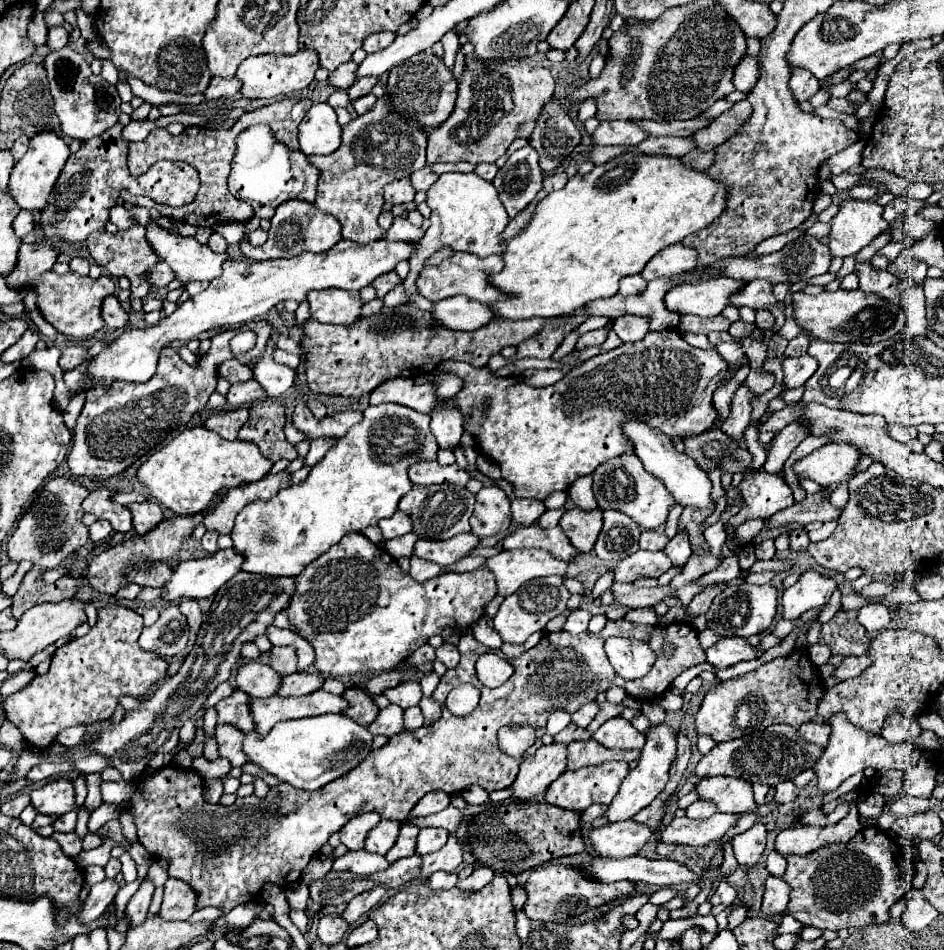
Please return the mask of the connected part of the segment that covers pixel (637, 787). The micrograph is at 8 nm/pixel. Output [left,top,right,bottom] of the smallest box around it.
[604,713,676,823]

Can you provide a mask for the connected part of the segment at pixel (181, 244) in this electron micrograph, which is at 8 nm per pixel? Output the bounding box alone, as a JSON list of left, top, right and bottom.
[146,223,232,283]

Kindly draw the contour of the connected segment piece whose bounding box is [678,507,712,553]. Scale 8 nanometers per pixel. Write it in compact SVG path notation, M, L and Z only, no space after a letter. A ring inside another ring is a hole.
M686 507L684 513L680 515L680 521L678 521L678 531L686 531L688 533L688 539L690 539L690 545L692 545L692 551L700 553L710 553L710 547L702 535L702 525L704 521L710 517L712 513L706 513L706 511L700 511L700 509L694 509L694 507Z

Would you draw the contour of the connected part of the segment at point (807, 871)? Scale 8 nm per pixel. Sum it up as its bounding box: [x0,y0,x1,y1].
[784,827,914,929]

